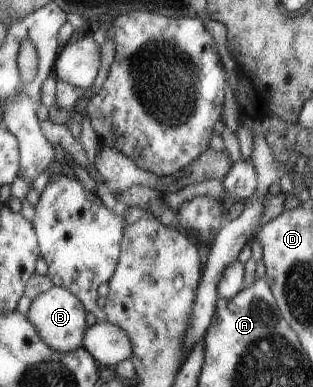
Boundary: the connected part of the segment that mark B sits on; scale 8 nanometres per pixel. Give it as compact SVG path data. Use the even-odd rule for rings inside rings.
M53 286L49 291L41 293L37 299L33 299L27 317L29 321L39 330L41 339L55 351L61 353L71 353L79 347L83 348L83 340L85 329L87 329L87 321L85 321L85 308L83 303L73 295L71 291L64 287Z

